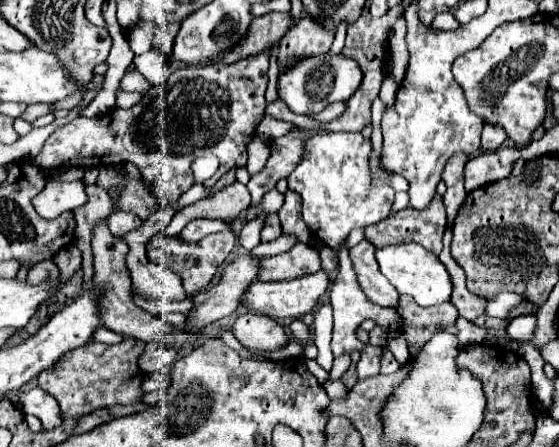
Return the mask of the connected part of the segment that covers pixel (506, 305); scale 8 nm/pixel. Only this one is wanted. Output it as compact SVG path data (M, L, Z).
M514 292L498 294L492 302L488 302L488 306L486 306L486 316L494 316L494 318L508 320L512 308L516 308L516 306L520 306L520 304L526 304L526 302L528 302L528 300L524 300L524 296L514 294Z

